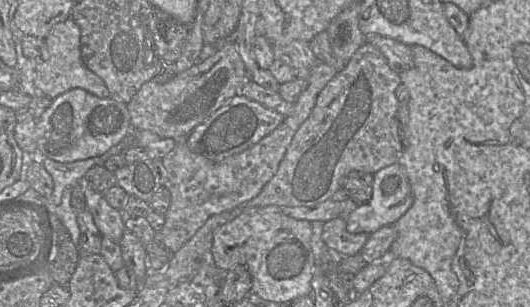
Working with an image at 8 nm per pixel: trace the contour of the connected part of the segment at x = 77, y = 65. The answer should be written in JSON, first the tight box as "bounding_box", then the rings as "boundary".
{"bounding_box":[34,18,110,99],"boundary":[[[72,18],[56,24],[44,39],[45,51],[39,57],[34,86],[39,93],[54,99],[74,88],[81,88],[99,97],[108,98],[110,93],[104,81],[87,68],[81,57],[80,28]]]}

